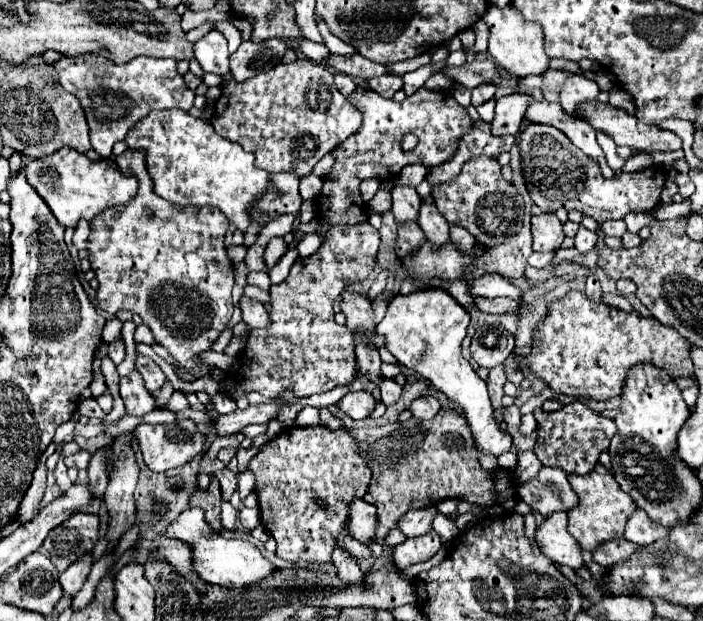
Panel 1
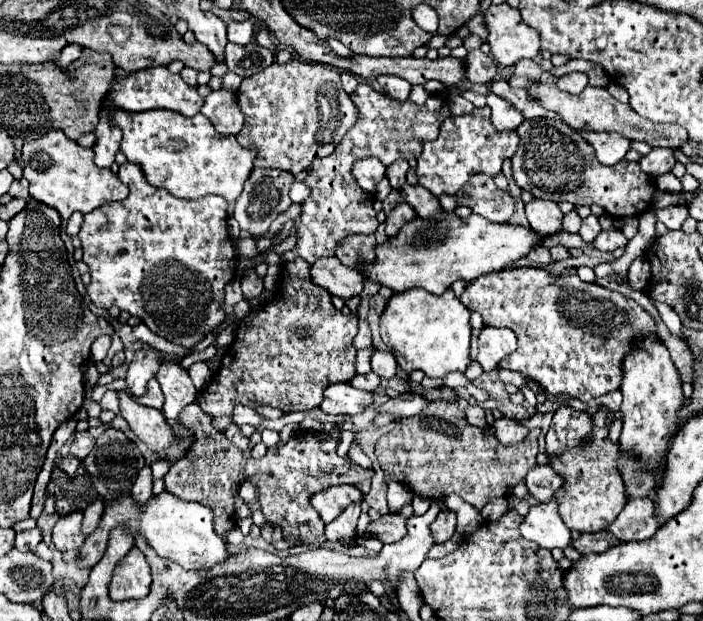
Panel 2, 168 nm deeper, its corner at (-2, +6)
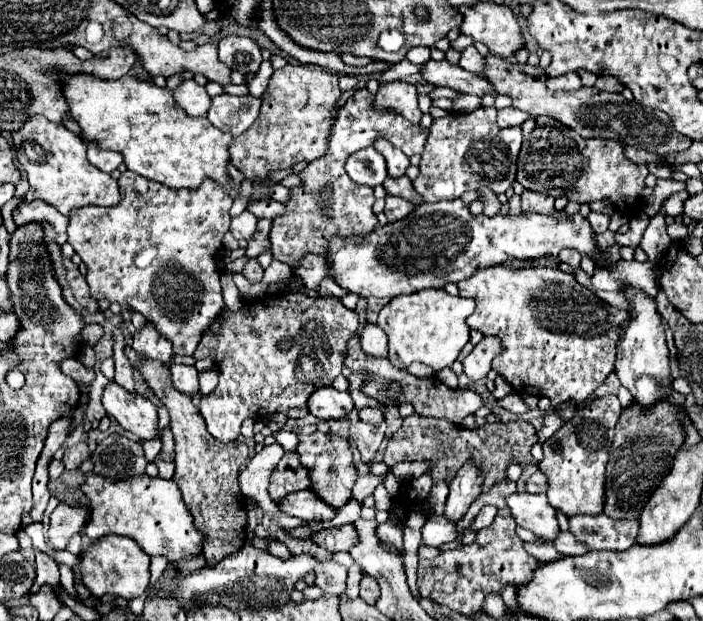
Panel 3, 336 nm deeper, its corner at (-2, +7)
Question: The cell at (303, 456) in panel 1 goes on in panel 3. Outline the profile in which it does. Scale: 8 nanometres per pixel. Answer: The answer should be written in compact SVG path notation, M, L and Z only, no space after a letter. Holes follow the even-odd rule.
M296 451L284 453L276 469L272 471L268 493L272 501L282 501L286 493L296 493L300 489L310 489L310 469L300 465Z

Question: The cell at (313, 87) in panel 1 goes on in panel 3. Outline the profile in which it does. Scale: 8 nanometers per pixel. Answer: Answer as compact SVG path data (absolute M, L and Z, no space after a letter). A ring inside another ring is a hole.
M286 65L282 69L276 69L270 77L270 83L262 95L262 109L258 121L242 133L242 137L236 137L230 147L230 157L232 163L238 171L242 171L246 177L264 177L270 171L276 169L290 169L300 161L314 161L322 155L326 155L328 149L328 139L332 133L334 117L332 109L336 107L342 91L338 87L338 75L318 69L318 67L308 67L308 65Z

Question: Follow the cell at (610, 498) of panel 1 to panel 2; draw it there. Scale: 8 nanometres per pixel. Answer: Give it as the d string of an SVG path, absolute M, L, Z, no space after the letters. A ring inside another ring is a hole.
M600 406L600 410L592 416L594 432L590 436L590 442L584 448L566 450L560 456L548 456L550 466L556 470L556 474L562 474L564 484L554 492L554 500L560 506L560 516L564 524L578 532L598 532L602 526L608 526L614 522L614 518L622 512L626 506L626 494L622 486L622 478L616 470L616 456L618 456L618 444L608 440L608 426L606 416L608 408Z

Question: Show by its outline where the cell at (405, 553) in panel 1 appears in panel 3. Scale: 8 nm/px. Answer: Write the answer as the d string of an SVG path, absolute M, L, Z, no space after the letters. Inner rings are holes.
M466 463L450 483L450 495L446 499L444 511L446 519L454 523L460 521L468 511L468 507L472 505L472 501L480 495L480 489L482 489L480 471L472 463Z

